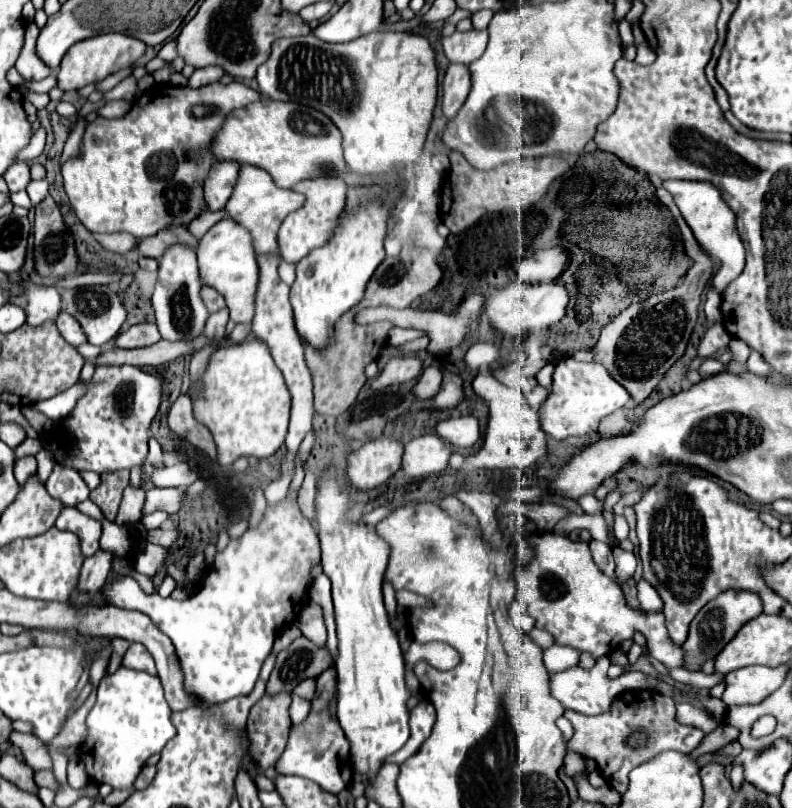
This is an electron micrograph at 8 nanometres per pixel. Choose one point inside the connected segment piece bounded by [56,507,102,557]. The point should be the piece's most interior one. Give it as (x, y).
(88, 530)

